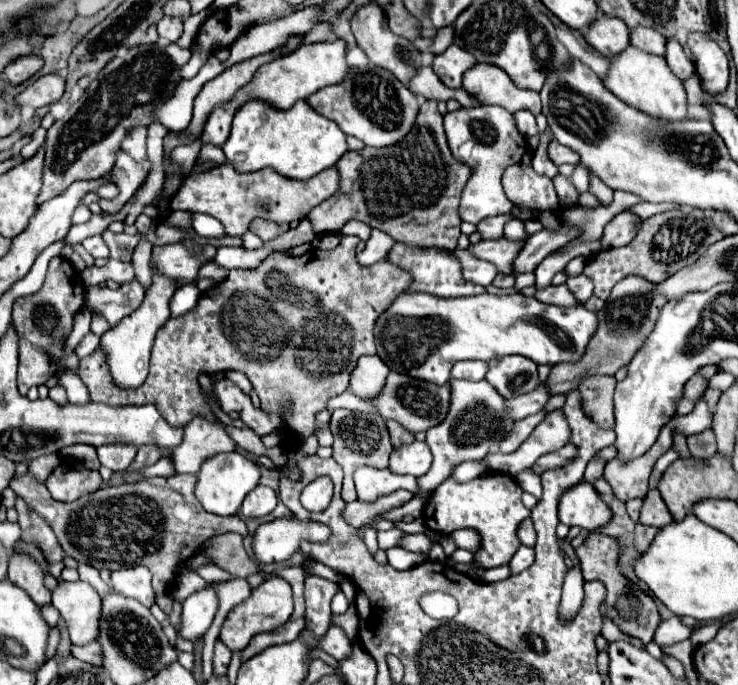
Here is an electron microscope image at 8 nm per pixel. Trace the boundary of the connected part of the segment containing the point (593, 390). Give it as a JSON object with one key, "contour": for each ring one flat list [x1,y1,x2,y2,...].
{"contour":[[590,376,578,386,578,390,582,392,582,404,586,412,602,428,614,426,614,412,612,412,614,386,616,386,614,376]]}

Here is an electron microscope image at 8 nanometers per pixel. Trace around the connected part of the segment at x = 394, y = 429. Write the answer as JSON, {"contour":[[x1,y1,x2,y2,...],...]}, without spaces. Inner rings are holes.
{"contour":[[388,420,386,424,388,424,388,430,390,430,390,438,392,438,394,448,400,448,402,444,410,444,414,440,414,436,404,426,398,426,394,420]]}

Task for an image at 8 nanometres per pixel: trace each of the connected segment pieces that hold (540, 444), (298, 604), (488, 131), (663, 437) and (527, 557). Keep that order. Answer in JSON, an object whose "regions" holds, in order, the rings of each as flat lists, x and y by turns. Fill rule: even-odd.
{"regions":[[[554,410,548,414,544,422,540,422,528,440,512,454,488,454,486,462,492,470,502,472,506,476,516,476,518,472,530,468,540,456,560,450,570,442,570,426,566,424,566,416,562,410]],[[294,565,292,568,284,568,278,576,282,576,286,582,290,582,292,586,292,592,294,592,294,612,290,616,290,622,292,620,298,620,298,618,304,618,305,615,305,602,304,602,304,580,306,574,303,571,302,565]],[[480,106,480,108,460,108,444,116,444,130,448,136,448,146,452,156,458,162,464,162,472,168,472,176,462,192,460,218,472,224,478,224,482,218,506,214,512,210,510,200,502,190,500,178,502,172,520,162,520,156,528,150,524,136,516,130,512,114,506,114,500,106]],[[662,428,658,440,644,456,638,460,618,460,612,458,604,466,604,480,612,486,618,500,644,498,648,492,648,478,656,460,670,448,670,428]],[[520,546,514,554,514,558,510,560,510,570,512,574,520,574,524,572,526,568,530,568,530,564,534,562,534,548,528,548,528,546]]]}

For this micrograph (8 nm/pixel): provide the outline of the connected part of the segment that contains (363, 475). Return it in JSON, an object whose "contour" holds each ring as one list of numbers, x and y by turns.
{"contour":[[358,468,354,474,356,482,356,492,358,500,362,502,374,502,380,496,386,496,394,490,410,490,418,492,418,482,414,476,398,476,392,474,388,468,386,470,376,470,376,468]]}

